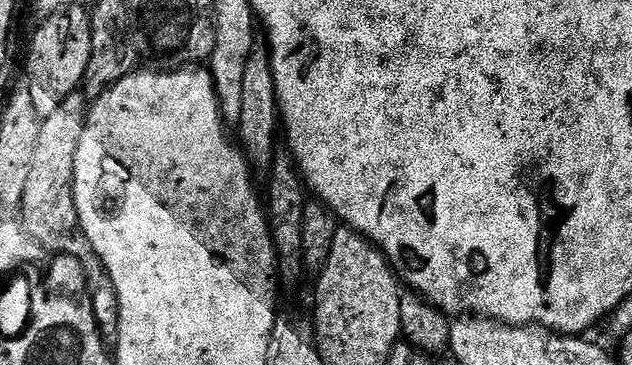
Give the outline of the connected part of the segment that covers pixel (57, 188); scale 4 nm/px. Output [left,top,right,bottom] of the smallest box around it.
[18,91,120,346]

